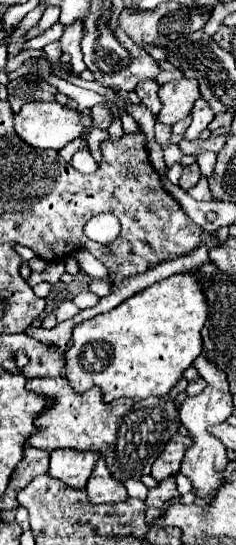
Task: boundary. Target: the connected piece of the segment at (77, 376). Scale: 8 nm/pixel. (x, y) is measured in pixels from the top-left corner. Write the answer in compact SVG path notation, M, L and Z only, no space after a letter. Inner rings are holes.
M190 273L172 275L136 293L108 313L74 327L72 347L66 357L66 379L76 393L100 387L104 401L120 397L162 397L202 353L200 329L208 317L200 277Z

